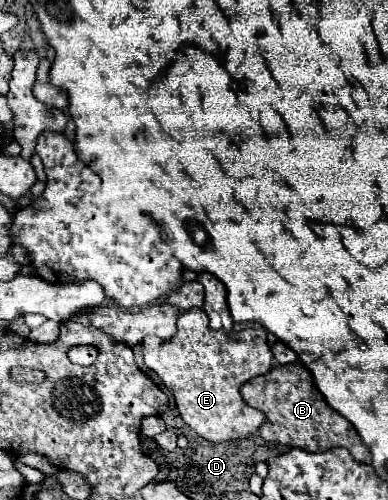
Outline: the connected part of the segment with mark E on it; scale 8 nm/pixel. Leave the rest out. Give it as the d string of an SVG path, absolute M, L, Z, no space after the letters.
M190 309L178 317L178 333L172 339L162 341L158 337L146 337L142 341L142 353L146 367L172 391L184 423L206 441L224 443L248 437L262 427L264 413L244 403L240 387L268 373L274 365L264 329L236 333L212 331L208 327L208 315L202 309Z

